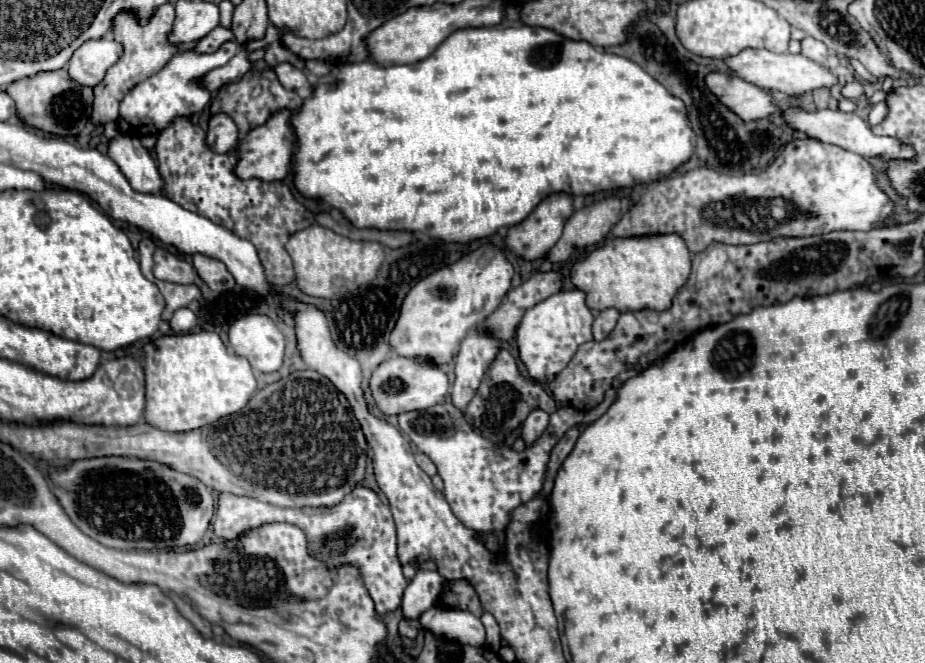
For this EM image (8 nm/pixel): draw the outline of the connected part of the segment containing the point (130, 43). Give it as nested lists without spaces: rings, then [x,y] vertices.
[[[164,4],[160,6],[154,14],[152,20],[148,20],[148,24],[138,24],[136,16],[128,16],[128,12],[120,12],[120,16],[116,16],[116,20],[112,20],[112,34],[114,40],[124,48],[120,60],[108,68],[104,80],[94,86],[94,112],[92,112],[92,122],[94,124],[106,124],[118,118],[118,106],[120,100],[140,82],[144,82],[148,76],[156,74],[158,70],[162,70],[162,66],[176,54],[180,52],[178,48],[172,48],[166,40],[166,34],[170,32],[174,22],[174,6],[172,4]]]

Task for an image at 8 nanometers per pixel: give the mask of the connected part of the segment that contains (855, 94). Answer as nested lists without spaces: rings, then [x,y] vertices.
[[[864,80],[846,82],[844,88],[842,88],[842,96],[844,96],[844,98],[850,98],[850,100],[858,100],[858,98],[864,96],[864,86],[866,86]]]

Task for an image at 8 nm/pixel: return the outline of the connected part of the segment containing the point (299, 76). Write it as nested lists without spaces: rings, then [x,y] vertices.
[[[278,64],[274,70],[276,70],[276,74],[278,74],[278,80],[284,84],[284,88],[288,88],[288,90],[310,88],[310,90],[312,90],[312,84],[310,84],[310,80],[304,76],[304,72],[298,70],[298,68],[294,68],[292,64]]]

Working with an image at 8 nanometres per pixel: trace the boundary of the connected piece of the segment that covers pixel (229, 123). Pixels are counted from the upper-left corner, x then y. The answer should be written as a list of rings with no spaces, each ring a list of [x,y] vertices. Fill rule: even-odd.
[[[216,114],[208,124],[208,146],[214,152],[234,152],[238,146],[238,128],[230,116]]]

